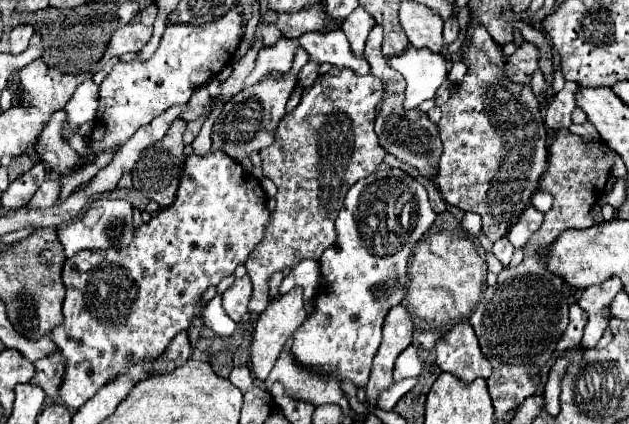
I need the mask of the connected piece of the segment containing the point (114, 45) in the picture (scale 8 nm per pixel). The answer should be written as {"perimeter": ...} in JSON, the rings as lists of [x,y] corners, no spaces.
{"perimeter":[[[128,23],[112,33],[110,43],[106,47],[106,63],[112,57],[120,57],[124,53],[140,51],[152,37],[154,27],[146,27],[142,23]]]}

